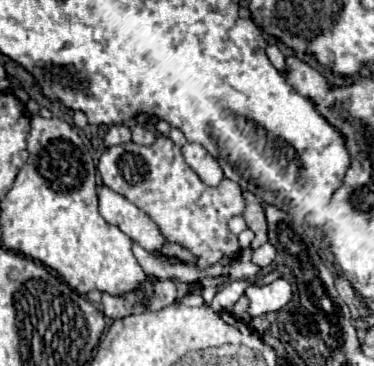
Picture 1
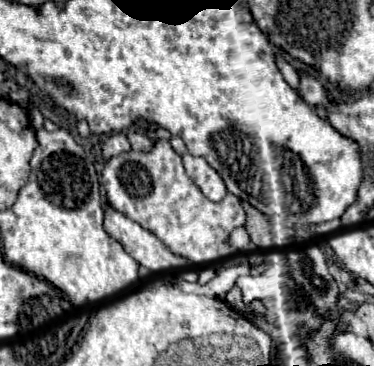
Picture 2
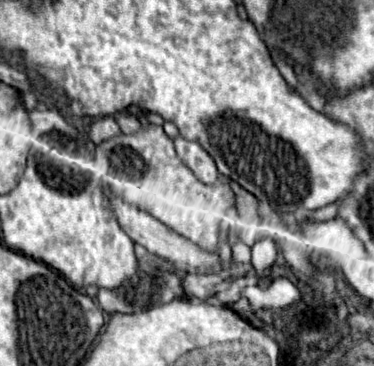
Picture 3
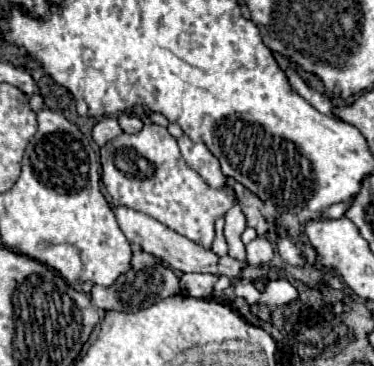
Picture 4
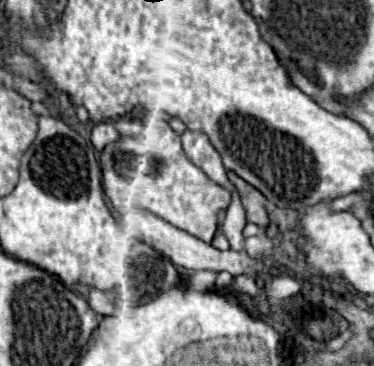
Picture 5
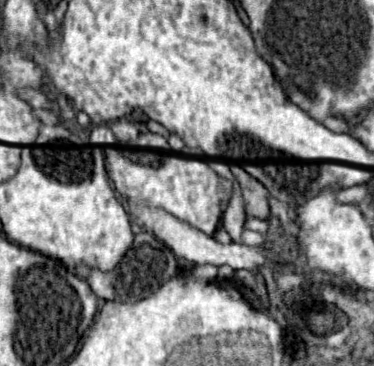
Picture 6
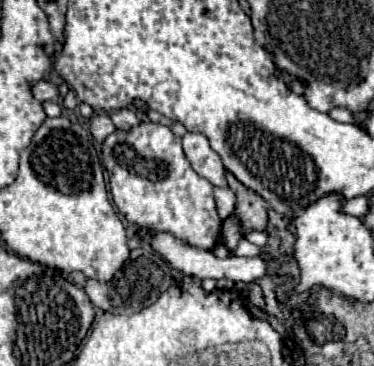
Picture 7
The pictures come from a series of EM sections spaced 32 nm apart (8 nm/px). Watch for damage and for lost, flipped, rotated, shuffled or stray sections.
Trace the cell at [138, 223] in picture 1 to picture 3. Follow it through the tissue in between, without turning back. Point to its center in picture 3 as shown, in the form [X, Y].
[141, 226]

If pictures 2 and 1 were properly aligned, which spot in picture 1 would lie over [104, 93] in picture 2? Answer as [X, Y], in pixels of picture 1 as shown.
[104, 84]

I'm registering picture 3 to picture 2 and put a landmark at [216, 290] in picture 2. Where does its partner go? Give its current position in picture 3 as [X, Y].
[224, 300]

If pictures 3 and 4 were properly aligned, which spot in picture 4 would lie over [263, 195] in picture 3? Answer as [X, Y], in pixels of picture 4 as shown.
[267, 196]

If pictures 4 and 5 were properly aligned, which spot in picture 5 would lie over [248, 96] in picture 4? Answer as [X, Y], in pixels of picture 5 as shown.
[249, 91]

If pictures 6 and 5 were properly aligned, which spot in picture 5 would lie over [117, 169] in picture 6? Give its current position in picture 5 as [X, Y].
[115, 186]

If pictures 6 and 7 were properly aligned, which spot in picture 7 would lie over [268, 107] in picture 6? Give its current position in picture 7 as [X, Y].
[270, 95]

